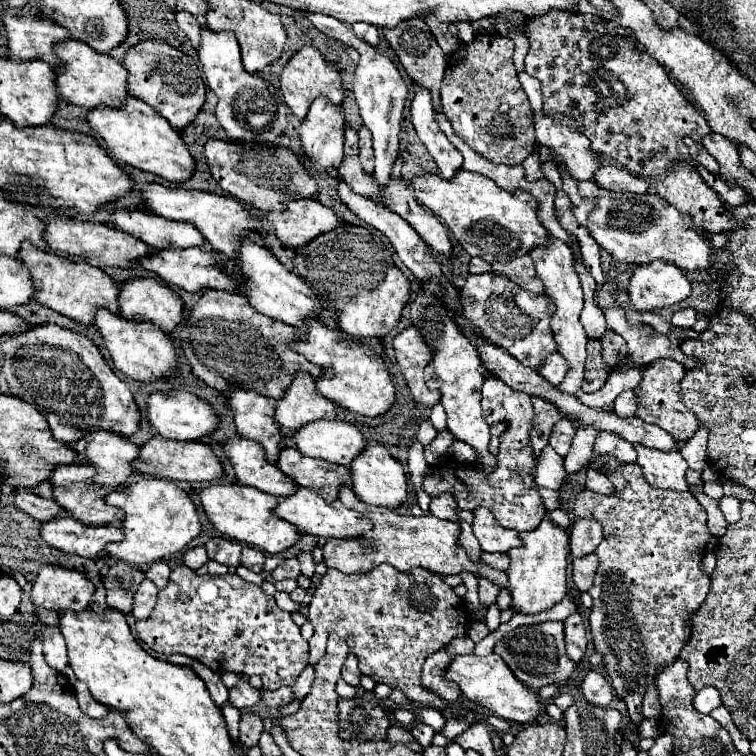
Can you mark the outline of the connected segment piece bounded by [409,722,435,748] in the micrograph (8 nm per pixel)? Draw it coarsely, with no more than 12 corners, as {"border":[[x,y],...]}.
{"border":[[417,722],[409,732],[423,748],[435,734],[431,726]]}

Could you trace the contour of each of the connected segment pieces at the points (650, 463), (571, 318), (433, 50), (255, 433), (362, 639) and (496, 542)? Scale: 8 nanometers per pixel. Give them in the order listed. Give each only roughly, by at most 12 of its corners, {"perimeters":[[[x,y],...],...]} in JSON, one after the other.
{"perimeters":[[[633,446],[645,480],[663,490],[687,490],[679,452]],[[567,242],[531,250],[555,302],[551,330],[567,360],[561,392],[581,392],[585,344],[583,290]],[[411,18],[379,28],[411,80],[441,108],[447,68],[429,26]],[[229,390],[239,436],[265,448],[273,464],[283,446],[275,400]],[[389,564],[327,570],[307,620],[411,706],[443,710],[423,662],[467,636],[439,576]],[[487,508],[473,510],[483,552],[521,546],[517,530],[497,526]]]}

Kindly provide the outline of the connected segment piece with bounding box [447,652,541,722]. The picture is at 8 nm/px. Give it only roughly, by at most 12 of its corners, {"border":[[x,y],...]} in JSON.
{"border":[[495,652],[455,656],[447,678],[505,720],[535,722],[539,694]]}

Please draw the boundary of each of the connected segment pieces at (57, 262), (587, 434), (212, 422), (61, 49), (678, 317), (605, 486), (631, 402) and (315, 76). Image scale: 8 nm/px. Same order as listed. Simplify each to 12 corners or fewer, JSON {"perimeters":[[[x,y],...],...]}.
{"perimeters":[[[43,252],[17,258],[39,304],[83,324],[117,312],[117,284],[89,262]],[[581,426],[565,456],[565,474],[589,466],[597,430]],[[185,390],[149,394],[161,438],[201,440],[217,428],[205,400]],[[73,38],[55,44],[55,88],[87,110],[123,104],[127,70]],[[685,308],[673,314],[673,326],[691,328],[699,314],[693,308]],[[587,468],[585,486],[599,494],[613,494],[609,478]],[[635,390],[621,392],[613,402],[615,414],[635,418]],[[301,48],[281,72],[281,94],[299,120],[315,98],[339,105],[337,70]]]}

